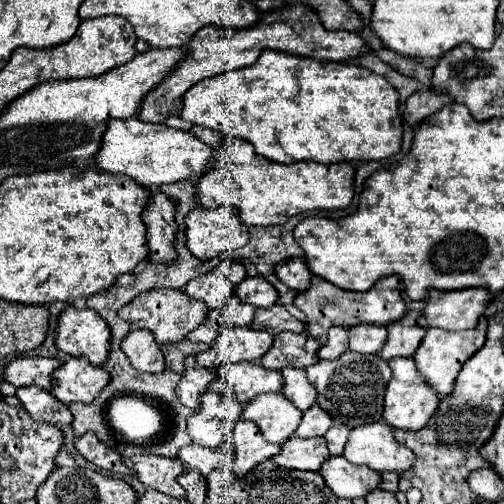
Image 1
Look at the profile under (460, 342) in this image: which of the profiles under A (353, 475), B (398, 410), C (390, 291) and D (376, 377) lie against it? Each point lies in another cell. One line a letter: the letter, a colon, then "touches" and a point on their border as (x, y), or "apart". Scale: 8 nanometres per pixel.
A: apart
B: touches (425, 378)
C: apart
D: apart

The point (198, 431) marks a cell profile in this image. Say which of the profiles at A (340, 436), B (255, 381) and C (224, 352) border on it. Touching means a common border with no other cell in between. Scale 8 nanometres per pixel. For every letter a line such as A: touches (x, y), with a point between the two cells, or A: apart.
A: apart
B: touches (229, 392)
C: apart

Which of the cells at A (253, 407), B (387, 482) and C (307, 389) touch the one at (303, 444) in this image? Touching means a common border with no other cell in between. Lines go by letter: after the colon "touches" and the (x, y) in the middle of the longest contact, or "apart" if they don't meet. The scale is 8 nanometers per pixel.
A: touches (287, 439)
B: apart
C: apart

